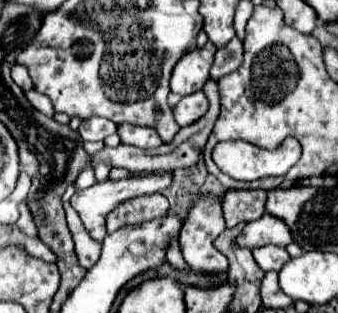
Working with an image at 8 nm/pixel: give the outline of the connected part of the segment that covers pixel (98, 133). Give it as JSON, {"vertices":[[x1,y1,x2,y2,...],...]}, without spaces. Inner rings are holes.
{"vertices":[[92,117,92,119,84,119,78,127,80,135,84,141,102,141,106,135,116,133,116,123,112,123,110,119,104,117]]}

